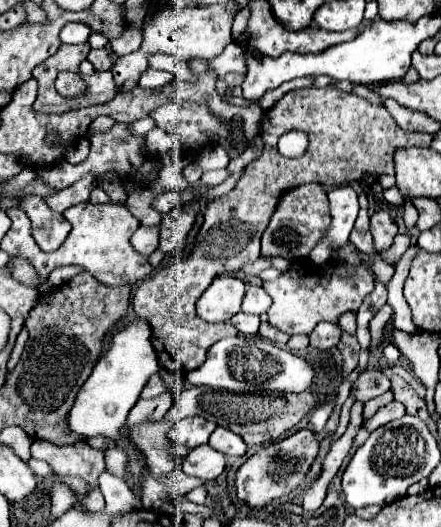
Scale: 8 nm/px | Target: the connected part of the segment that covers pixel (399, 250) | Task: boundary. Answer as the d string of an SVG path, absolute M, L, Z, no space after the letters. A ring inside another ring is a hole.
M399 234L395 237L392 246L381 253L381 257L389 264L395 264L400 260L407 248L411 245L410 237L408 234Z

